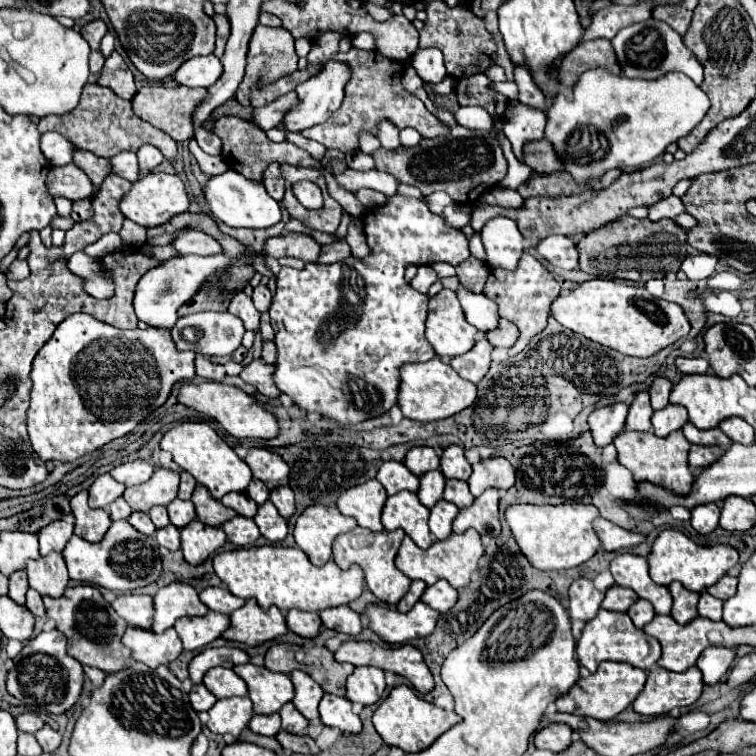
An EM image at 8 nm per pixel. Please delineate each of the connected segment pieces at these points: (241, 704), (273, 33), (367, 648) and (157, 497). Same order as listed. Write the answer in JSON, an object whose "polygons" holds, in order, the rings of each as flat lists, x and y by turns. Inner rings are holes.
{"polygons":[[[230,697,230,699,218,699,216,705,208,711,208,715,210,715,210,721,208,721,206,727,208,727,212,733,220,733,220,735,230,733,232,737,238,737,240,731,242,731,244,727,248,727,248,721,252,719,254,711,252,711,252,701,250,701,248,697]],[[258,25,252,33,252,39,250,39,250,47,248,47,248,55,246,55,246,73,244,73,244,79,236,91,236,101,244,107,248,107,248,93,250,93,250,87,262,79,262,81,276,81,278,77,282,75,288,75,288,73,294,73,298,69,298,55,294,51,294,37,282,29,282,27,264,27,264,25]],[[344,641,334,653,338,663,352,663,354,667,378,667,406,677,418,693,428,693,434,689,434,679,424,663,422,653,412,645,400,647,380,647,368,641]],[[156,469,154,475,136,487,128,487,124,491,126,503,132,511,150,511,156,505,168,505,178,497,178,473,170,469]]]}

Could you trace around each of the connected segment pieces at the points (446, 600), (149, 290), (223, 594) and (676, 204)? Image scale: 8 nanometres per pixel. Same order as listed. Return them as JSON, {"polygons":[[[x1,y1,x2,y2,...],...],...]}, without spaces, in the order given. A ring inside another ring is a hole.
{"polygons":[[[438,581,424,591,422,601,432,609,436,609,438,613,448,613,458,601,458,591,450,587,446,581]],[[180,255,174,259,164,261,162,265,146,271,142,275,142,281,136,285,134,293,134,311,140,321,144,321,150,327,156,329,172,329,178,315,178,307,184,305,194,293,198,291,198,285,206,281,212,273,218,273,230,265,230,259,226,255,214,255,214,257,198,257,198,255]],[[206,587,200,593,200,599,208,609,212,609,216,613,224,613,224,615,230,615,232,611,236,611,244,605,244,599,234,597,228,589,222,589,222,587]],[[670,195,668,199,662,199,662,201,658,201,658,205,652,205,650,207,650,215,648,215,648,219,650,221,660,221,660,219,674,219,674,217,678,217,680,213,684,213,686,209,684,209,684,203,680,201,680,197,674,197,674,195]]]}

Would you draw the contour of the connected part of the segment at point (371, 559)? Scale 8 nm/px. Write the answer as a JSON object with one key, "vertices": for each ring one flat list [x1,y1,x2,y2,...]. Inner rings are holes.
{"vertices":[[356,527,350,533,346,533,346,535,342,535,342,537,338,537,334,541,332,559,334,559,334,563,338,563,340,569,350,569,352,565,358,565,364,571,364,575,366,575,368,589,378,597,378,601,388,603,388,605,398,605,398,601,406,595,406,591,410,589,410,583,412,583,394,565,394,557,398,553,398,547,400,547,402,539,404,539,404,531,402,529,374,533,370,529]]}

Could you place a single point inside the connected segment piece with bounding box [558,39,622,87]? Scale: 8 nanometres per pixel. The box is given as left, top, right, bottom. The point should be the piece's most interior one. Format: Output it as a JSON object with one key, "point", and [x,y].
{"point":[597,53]}

